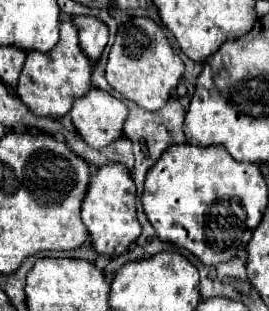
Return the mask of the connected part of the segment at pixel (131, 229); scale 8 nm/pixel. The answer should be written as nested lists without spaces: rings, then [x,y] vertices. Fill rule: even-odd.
[[[105,164],[91,174],[91,182],[81,204],[81,218],[89,230],[91,246],[99,254],[111,258],[119,256],[127,252],[131,242],[137,240],[137,236],[141,234],[141,226],[135,212],[135,184],[123,164]]]

